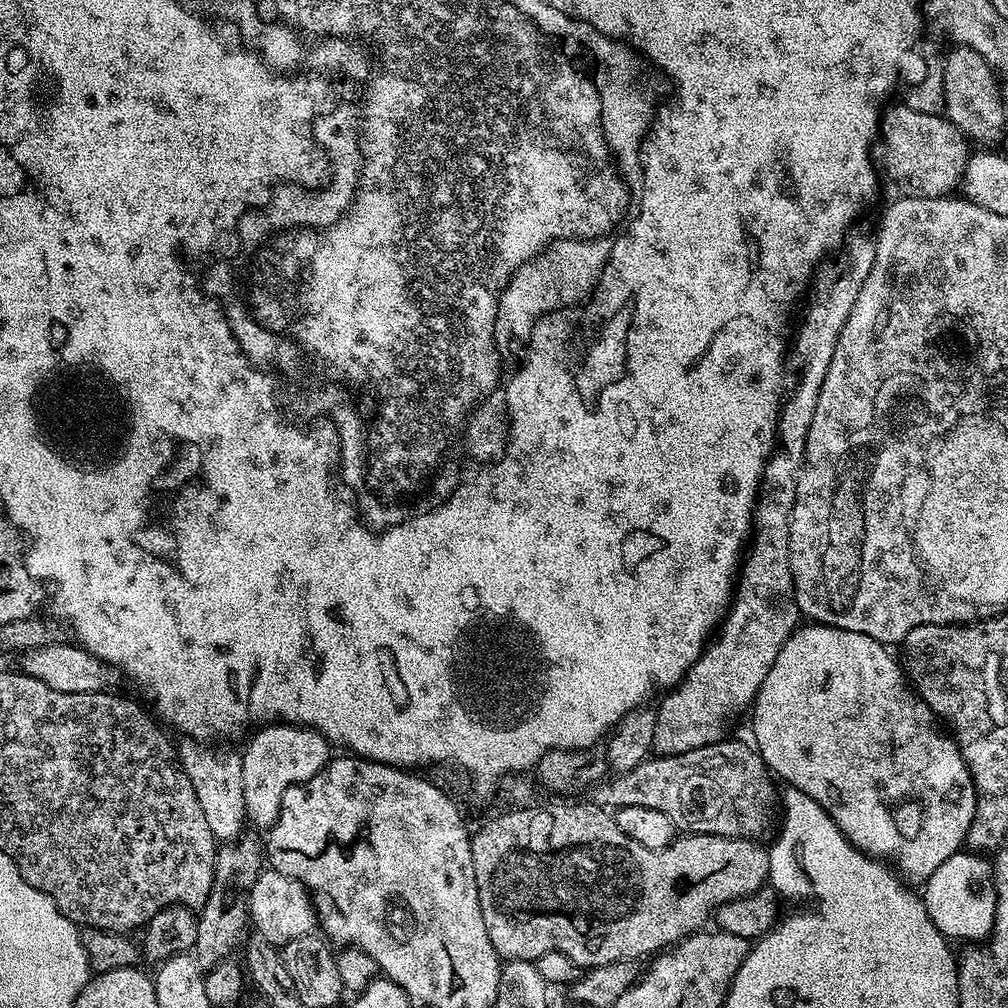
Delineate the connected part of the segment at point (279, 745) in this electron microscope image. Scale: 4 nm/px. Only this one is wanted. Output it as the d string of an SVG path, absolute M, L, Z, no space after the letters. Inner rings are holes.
M272 722L261 732L251 733L252 741L240 756L245 814L249 825L267 830L282 810L282 798L294 784L305 784L328 765L330 745L321 732L295 724Z

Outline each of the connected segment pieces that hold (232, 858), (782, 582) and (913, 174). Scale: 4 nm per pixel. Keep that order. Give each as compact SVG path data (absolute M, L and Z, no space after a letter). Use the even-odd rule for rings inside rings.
M249 834L240 836L235 842L225 843L217 851L216 865L214 866L214 886L210 890L210 898L206 898L204 905L198 909L196 922L194 957L202 969L213 968L221 960L231 957L236 943L238 943L238 948L241 941L245 939L244 927L247 929L250 924L248 894L252 891L257 878L260 877L265 860L266 852L261 841L259 844Z
M871 235L860 236L852 244L852 253L848 256L848 261L845 262L841 268L825 267L823 271L815 277L814 292L816 288L816 297L812 300L812 305L808 308L808 313L804 316L804 322L800 326L800 337L795 337L794 352L796 348L796 360L800 363L800 381L796 384L796 389L787 393L786 399L781 407L780 415L778 417L778 443L775 445L774 451L768 457L768 464L764 467L764 478L760 481L760 495L756 501L756 510L754 513L754 531L750 537L750 547L747 549L746 555L742 560L742 567L738 572L738 583L734 588L734 595L728 610L728 615L724 617L722 623L719 625L718 631L715 633L714 639L709 643L708 647L704 649L704 653L699 656L694 662L694 666L690 666L688 673L684 675L684 679L667 693L668 696L661 702L660 708L655 709L656 725L654 726L654 740L652 747L659 755L662 756L677 756L683 752L689 752L695 748L701 748L707 744L716 744L719 740L725 739L726 732L724 727L728 724L728 719L731 716L736 716L740 711L751 709L758 690L762 686L762 682L766 682L766 674L770 674L770 666L774 666L774 658L778 658L778 650L782 650L782 646L791 637L792 633L796 631L798 625L802 620L802 613L800 607L796 604L796 591L794 590L794 578L790 570L790 522L792 521L792 511L794 510L794 498L798 494L798 478L800 477L800 469L804 466L804 451L806 450L806 438L810 430L810 422L814 418L814 406L818 406L818 394L822 390L822 382L826 378L826 370L830 366L830 358L834 358L834 346L838 342L838 338L842 334L842 326L846 326L846 318L850 318L850 310L854 310L854 302L858 302L858 290L862 290L862 282L870 274L870 270L874 266L874 258L876 257L876 241Z
M900 103L881 115L878 137L872 145L873 161L880 165L881 171L890 178L899 189L898 192L908 197L949 197L963 183L965 168L970 155L969 141L965 135L945 115L923 114L910 110L907 104Z

